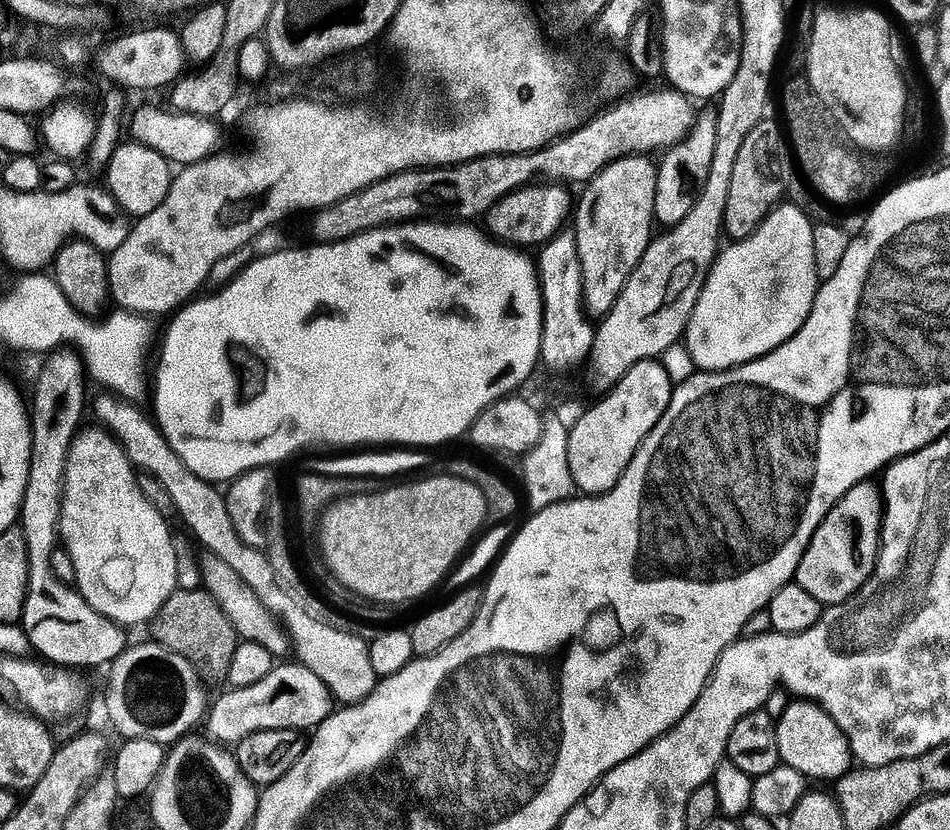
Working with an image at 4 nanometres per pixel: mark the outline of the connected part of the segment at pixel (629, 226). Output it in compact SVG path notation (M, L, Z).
M628 156L612 163L593 179L588 191L577 203L574 212L574 231L578 242L579 260L583 270L583 296L585 311L591 317L603 318L613 308L614 302L621 296L630 275L642 260L643 254L649 248L656 228L655 200L657 188L657 165L649 161L649 157Z

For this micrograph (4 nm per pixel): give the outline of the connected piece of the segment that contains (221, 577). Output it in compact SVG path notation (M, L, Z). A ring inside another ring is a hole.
M203 553L199 559L202 583L205 591L218 602L223 612L234 626L237 637L245 643L252 643L262 646L268 650L274 658L284 658L291 653L291 640L283 625L270 614L261 600L254 594L252 588L246 586L236 570L231 569L222 559L212 553Z

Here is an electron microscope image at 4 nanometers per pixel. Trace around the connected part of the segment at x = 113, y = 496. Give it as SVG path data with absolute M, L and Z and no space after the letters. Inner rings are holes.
M100 426L95 427L85 427L77 435L76 440L72 443L72 449L68 452L68 465L64 471L64 501L60 507L60 538L62 547L68 551L70 558L74 558L75 587L78 589L80 597L94 610L98 610L98 614L110 618L125 630L133 630L132 628L138 627L139 624L147 625L152 621L158 614L158 610L162 610L162 606L166 606L168 599L178 590L176 582L178 578L178 562L175 558L174 532L168 529L169 521L166 517L158 514L158 510L154 510L154 506L150 506L146 494L142 494L137 469L132 467L124 447L118 443L111 432Z

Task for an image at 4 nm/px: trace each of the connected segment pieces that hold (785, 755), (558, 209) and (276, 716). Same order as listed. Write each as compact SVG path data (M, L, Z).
M799 698L793 699L791 702L793 704L784 713L779 713L776 721L778 750L780 751L782 763L790 766L794 770L798 770L812 782L815 782L815 780L829 780L829 782L841 780L854 767L852 747L846 738L846 734L840 729L838 722L834 722L834 718L830 718L828 711L820 704L814 704L810 700L802 700Z
M546 182L531 184L511 192L488 212L486 228L489 235L500 243L519 248L538 248L547 244L560 234L565 227L564 222L567 218L569 221L573 213L574 198L572 200L569 192L571 191L563 185Z
M288 662L275 665L270 674L262 678L262 681L244 688L229 689L217 701L216 699L213 701L206 716L206 728L208 724L209 732L207 735L210 740L224 746L235 746L241 741L247 740L254 733L277 731L289 731L293 734L304 731L307 733L309 730L319 728L321 722L332 715L334 701L332 691L328 689L326 682L322 682L322 678L318 678L318 674L314 674L314 670L305 668L299 662L284 663Z

